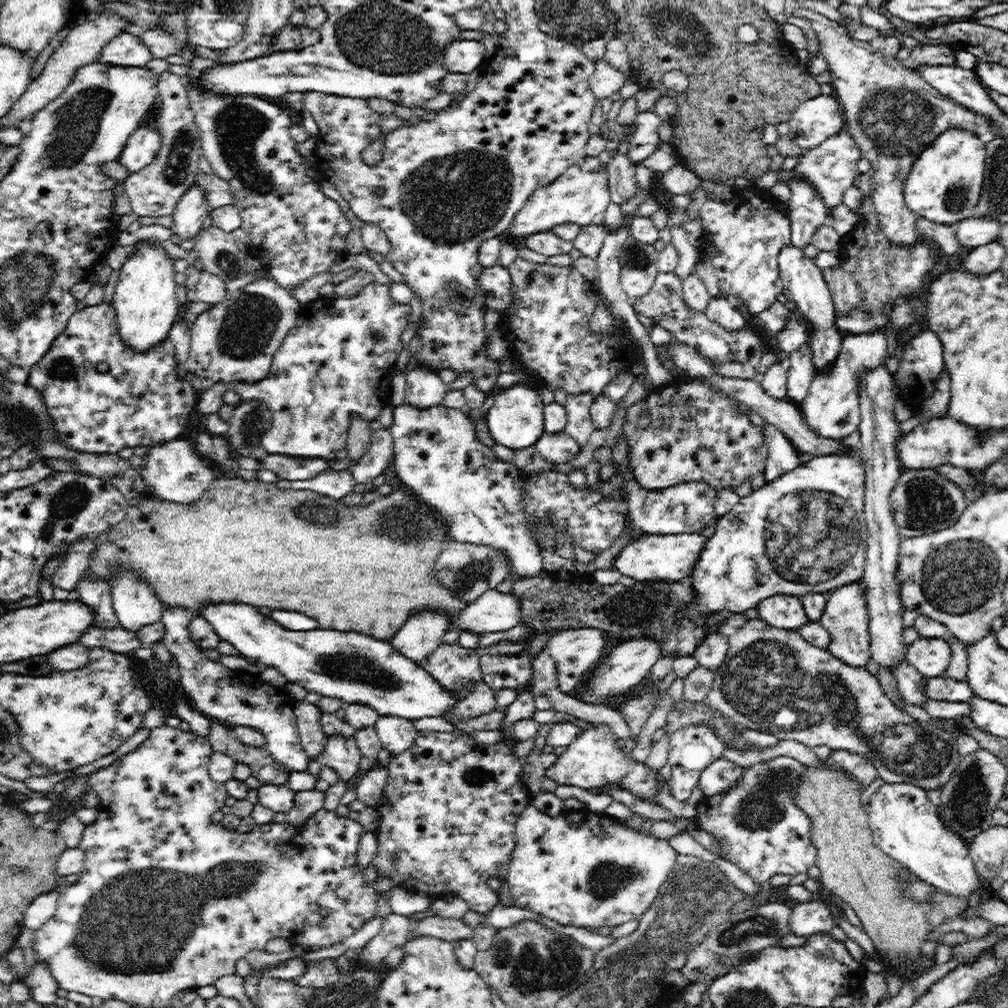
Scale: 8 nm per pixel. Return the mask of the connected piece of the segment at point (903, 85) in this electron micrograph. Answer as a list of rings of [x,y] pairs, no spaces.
[[[798,8],[796,12],[792,12],[792,16],[806,18],[820,40],[819,52],[827,61],[828,72],[834,78],[830,85],[844,111],[844,129],[858,145],[862,159],[871,163],[871,170],[868,172],[869,182],[872,184],[870,197],[873,199],[873,207],[885,237],[896,246],[915,246],[919,240],[916,230],[918,216],[908,208],[904,198],[904,184],[912,170],[912,165],[919,160],[924,150],[927,150],[927,147],[944,133],[944,130],[967,130],[976,135],[990,131],[998,136],[997,128],[981,114],[976,114],[941,94],[927,80],[922,79],[916,70],[908,69],[894,57],[877,52],[869,42],[852,38],[849,30],[838,22],[833,22],[822,14],[814,14],[808,8]]]

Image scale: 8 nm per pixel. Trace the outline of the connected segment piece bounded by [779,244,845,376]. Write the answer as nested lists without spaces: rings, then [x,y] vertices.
[[[792,244],[780,250],[779,269],[780,281],[784,283],[785,289],[788,289],[792,300],[794,300],[798,315],[806,321],[811,329],[808,343],[813,354],[813,373],[818,376],[818,372],[822,374],[824,370],[828,370],[834,364],[845,336],[845,333],[836,327],[838,316],[836,316],[836,309],[834,309],[834,301],[832,301],[833,297],[828,289],[828,283],[824,279],[822,269],[814,263],[814,260],[806,257],[802,250]]]

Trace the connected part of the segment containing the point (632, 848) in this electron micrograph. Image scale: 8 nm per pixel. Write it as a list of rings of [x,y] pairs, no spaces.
[[[530,804],[516,821],[515,841],[507,878],[513,904],[562,926],[614,927],[641,918],[654,904],[660,886],[666,883],[677,861],[677,852],[667,840],[636,832],[622,821],[587,808],[576,813],[565,811],[553,817]]]

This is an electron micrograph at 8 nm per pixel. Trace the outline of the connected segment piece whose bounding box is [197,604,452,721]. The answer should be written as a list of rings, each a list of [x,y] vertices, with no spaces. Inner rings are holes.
[[[208,604],[197,611],[199,616],[213,627],[216,635],[239,650],[239,655],[259,664],[274,666],[282,673],[288,682],[300,684],[307,691],[339,698],[345,705],[364,704],[370,706],[381,716],[397,716],[408,720],[424,716],[436,716],[452,698],[444,694],[445,688],[434,680],[421,665],[400,654],[388,641],[382,641],[364,634],[325,630],[323,628],[303,631],[292,631],[282,627],[272,617],[261,614],[254,606],[244,604]]]

